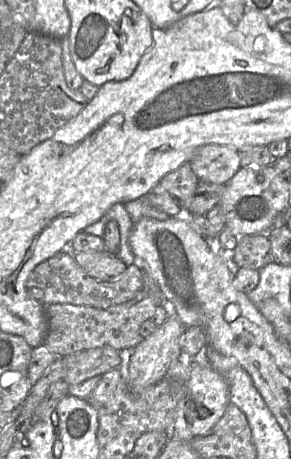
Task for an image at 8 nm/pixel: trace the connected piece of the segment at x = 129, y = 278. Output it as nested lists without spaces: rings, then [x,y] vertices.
[[[71,244],[68,249],[39,263],[29,274],[27,291],[39,288],[44,292],[45,304],[72,304],[105,309],[127,302],[143,291],[142,269],[133,264],[127,267],[122,276],[109,282],[101,282],[88,275],[75,261]]]

